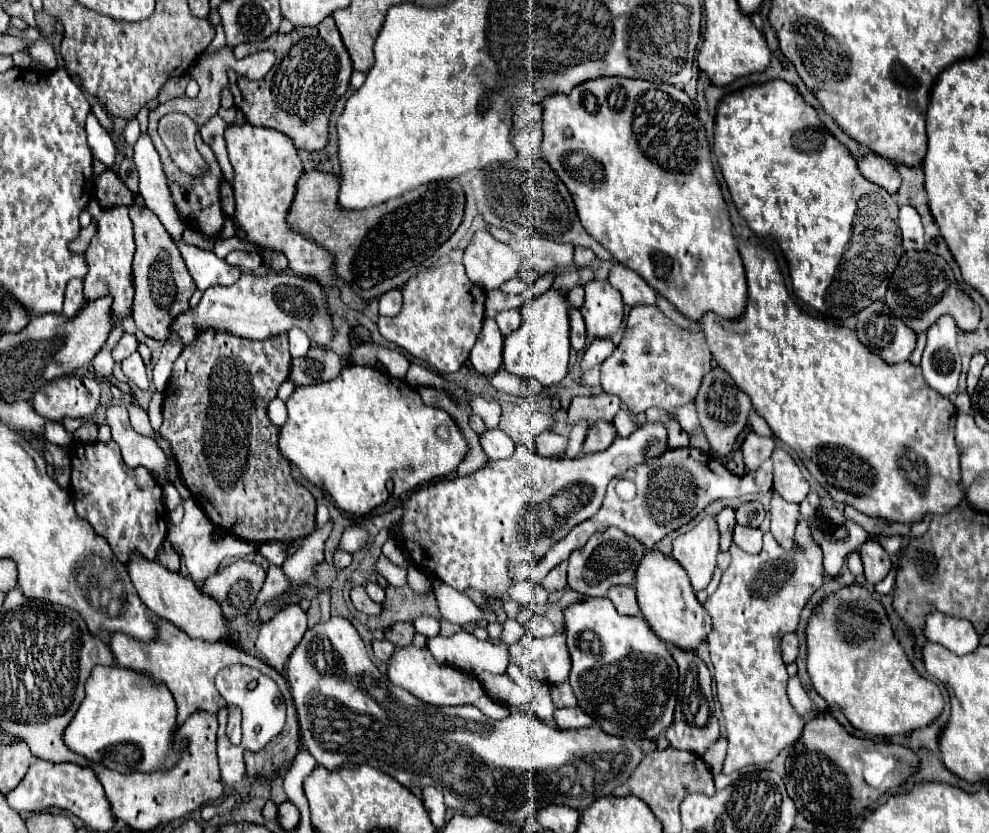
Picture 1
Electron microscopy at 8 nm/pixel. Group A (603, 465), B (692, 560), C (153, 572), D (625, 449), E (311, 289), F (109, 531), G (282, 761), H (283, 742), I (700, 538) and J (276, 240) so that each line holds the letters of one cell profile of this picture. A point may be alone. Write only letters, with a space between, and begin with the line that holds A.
A D
B I
C
E
F
G H
J

